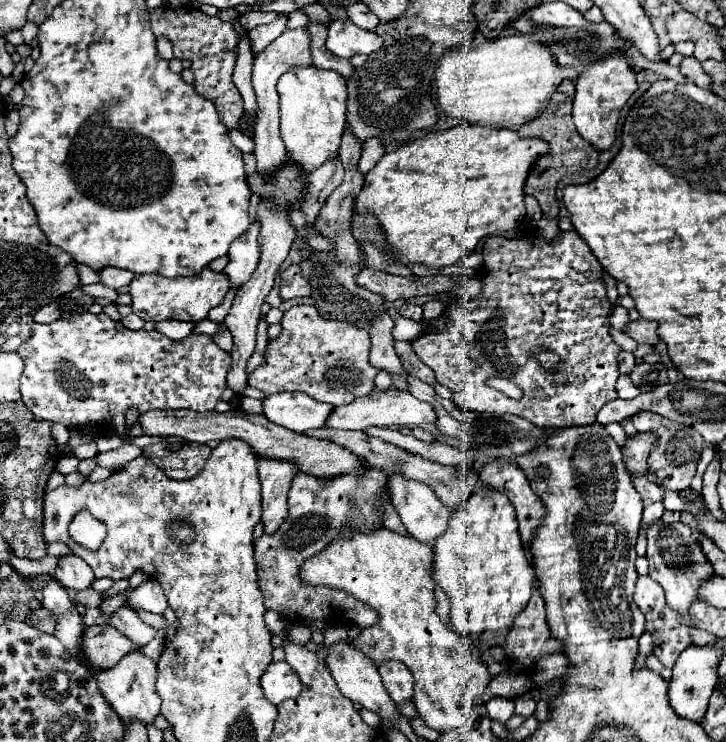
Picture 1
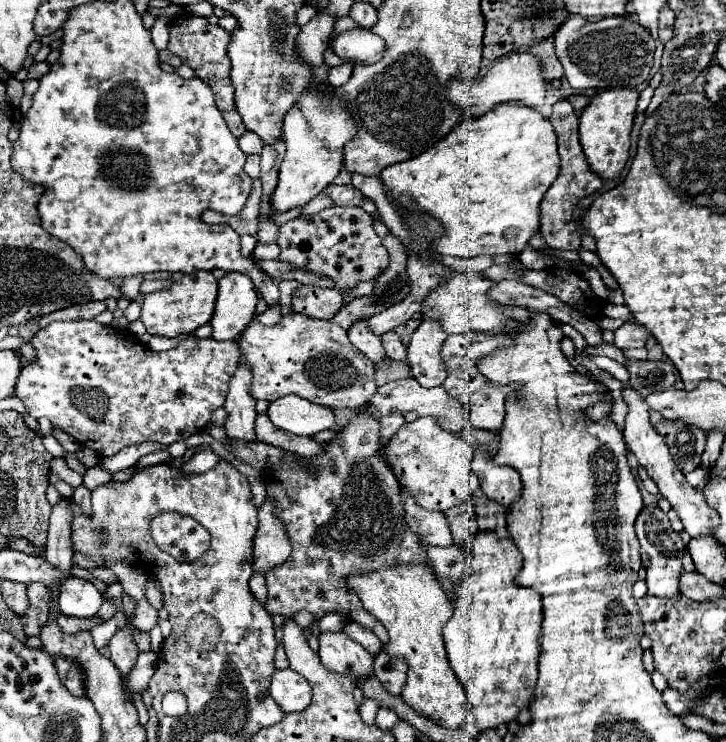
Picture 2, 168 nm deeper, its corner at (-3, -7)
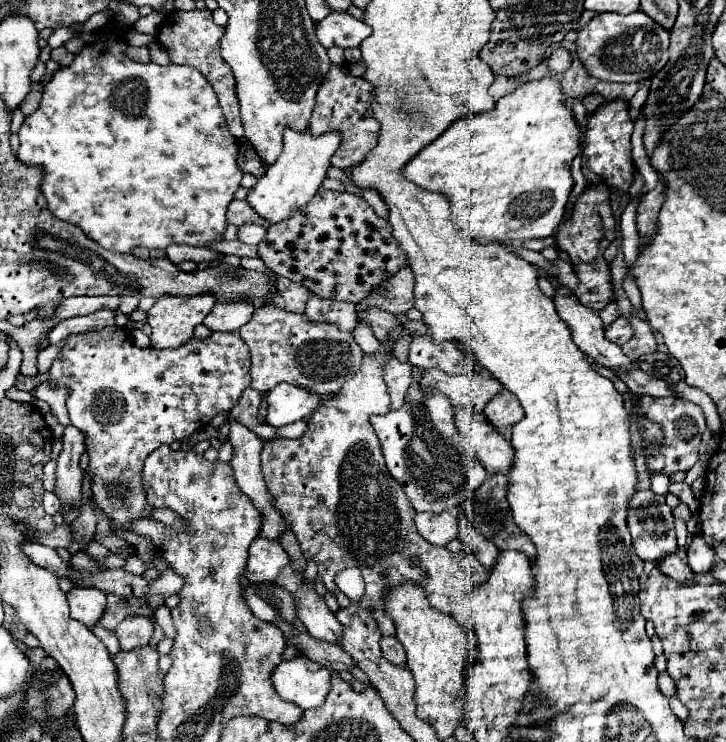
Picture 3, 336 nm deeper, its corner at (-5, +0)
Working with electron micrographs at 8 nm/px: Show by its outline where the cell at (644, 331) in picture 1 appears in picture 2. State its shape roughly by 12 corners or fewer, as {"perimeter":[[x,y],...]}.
{"perimeter":[[625,322],[613,334],[621,350],[643,348],[645,326]]}

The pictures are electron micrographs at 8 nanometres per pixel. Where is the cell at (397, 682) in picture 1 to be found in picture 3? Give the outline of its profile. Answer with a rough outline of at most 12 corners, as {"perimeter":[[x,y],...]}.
{"perimeter":[[383,637],[381,651],[389,663],[405,667],[405,649],[397,637]]}

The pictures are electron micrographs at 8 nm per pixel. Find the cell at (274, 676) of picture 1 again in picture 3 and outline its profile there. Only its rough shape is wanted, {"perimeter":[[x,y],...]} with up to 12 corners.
{"perimeter":[[303,655],[281,661],[273,685],[301,709],[319,707],[331,671]]}

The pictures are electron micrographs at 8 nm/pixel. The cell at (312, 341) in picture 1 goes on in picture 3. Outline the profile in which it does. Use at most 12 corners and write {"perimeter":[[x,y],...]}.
{"perimeter":[[257,307],[239,335],[251,389],[337,395],[363,363],[351,333]]}

